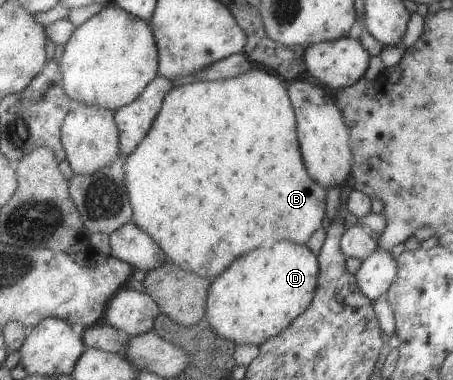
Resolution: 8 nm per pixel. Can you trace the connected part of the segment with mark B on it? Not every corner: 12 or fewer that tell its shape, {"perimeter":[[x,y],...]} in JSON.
{"perimeter":[[287,82],[174,86],[125,160],[133,222],[214,279],[306,246],[327,189]]}

